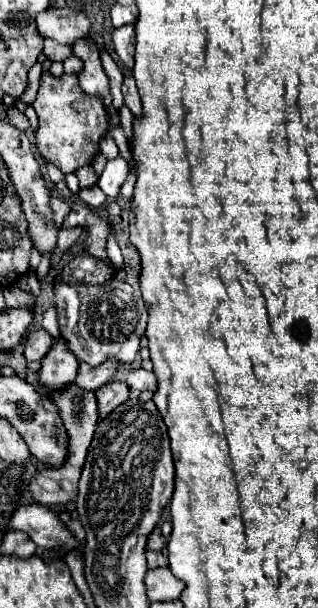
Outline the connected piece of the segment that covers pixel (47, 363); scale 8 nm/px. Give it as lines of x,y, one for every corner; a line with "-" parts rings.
56,337
48,355
42,359
42,369
40,369
40,383
46,389
62,389
68,385
72,379
76,379
78,371
78,359
64,347
64,339

